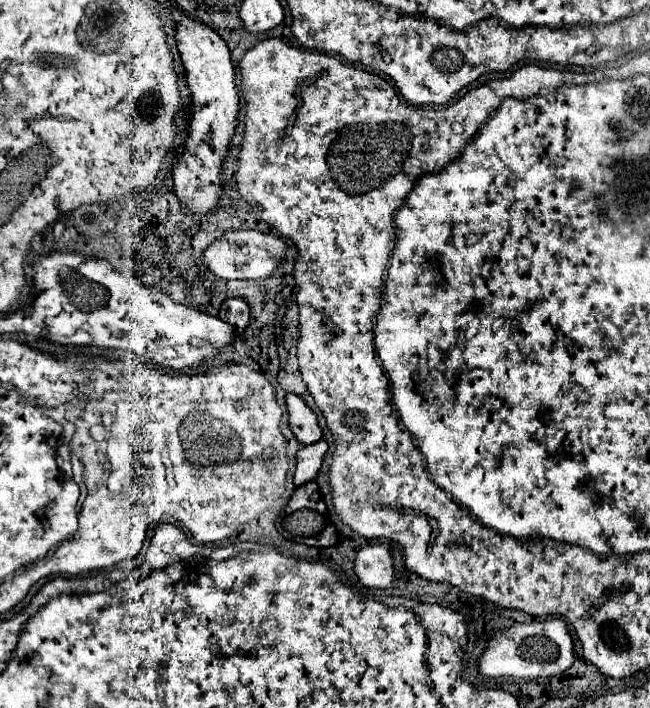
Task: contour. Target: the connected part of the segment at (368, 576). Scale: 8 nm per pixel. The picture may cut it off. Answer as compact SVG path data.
M375 543L365 545L355 555L355 575L365 587L391 587L393 561L389 545Z

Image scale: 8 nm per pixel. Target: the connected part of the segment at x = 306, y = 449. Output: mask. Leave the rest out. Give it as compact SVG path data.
M325 439L311 443L311 445L303 445L297 451L297 467L295 467L295 475L293 475L293 483L297 487L317 477L325 451L327 451Z

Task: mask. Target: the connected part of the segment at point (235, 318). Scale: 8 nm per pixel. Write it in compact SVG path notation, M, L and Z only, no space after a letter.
M227 299L219 307L219 319L235 327L235 335L241 335L249 323L249 305L243 299Z

